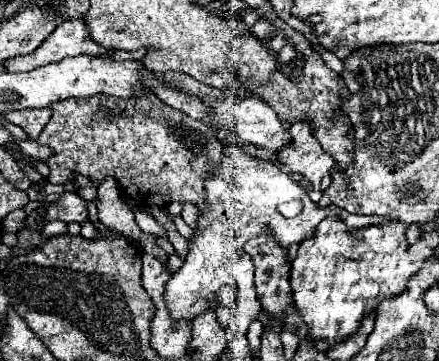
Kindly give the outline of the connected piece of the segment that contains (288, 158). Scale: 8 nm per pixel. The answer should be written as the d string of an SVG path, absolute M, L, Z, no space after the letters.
M296 122L290 128L294 144L288 150L280 150L278 160L284 168L308 178L314 190L320 190L320 180L330 172L334 160L322 150L308 122Z

